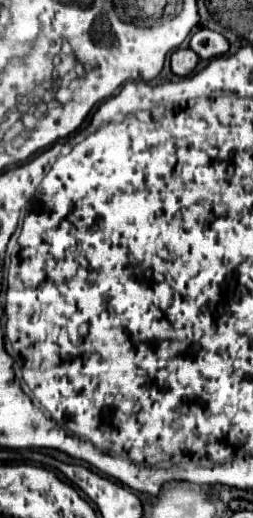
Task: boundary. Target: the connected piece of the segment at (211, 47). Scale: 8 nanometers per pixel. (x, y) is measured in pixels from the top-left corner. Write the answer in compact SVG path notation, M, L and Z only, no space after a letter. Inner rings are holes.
M199 29L191 41L189 47L201 57L201 59L213 59L219 55L225 55L229 49L227 39L221 33L215 33L211 29Z

